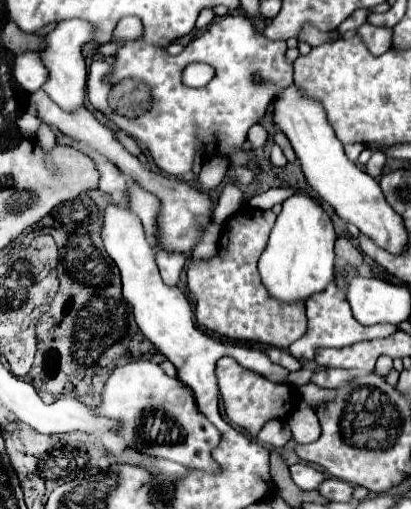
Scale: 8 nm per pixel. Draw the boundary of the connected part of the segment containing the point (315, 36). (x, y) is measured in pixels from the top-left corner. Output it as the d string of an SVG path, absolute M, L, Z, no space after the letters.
M306 27L306 31L302 31L302 41L310 43L310 45L314 47L314 45L326 43L328 37L332 37L332 35L338 35L338 33L336 33L336 31L332 31L332 33L322 33L322 31L314 31L314 27Z

